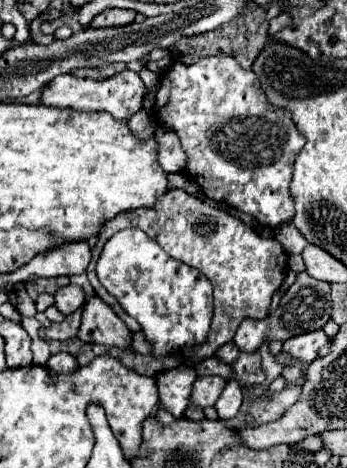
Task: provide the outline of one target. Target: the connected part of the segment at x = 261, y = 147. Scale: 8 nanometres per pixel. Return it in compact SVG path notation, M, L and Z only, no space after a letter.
M229 56L201 58L191 66L175 62L161 78L155 98L155 114L163 124L177 132L183 150L189 154L187 174L201 186L205 196L217 202L227 202L265 226L275 228L293 220L295 210L289 184L293 162L305 144L305 136L297 130L289 110L279 110L267 100L253 70L243 70L237 60Z

